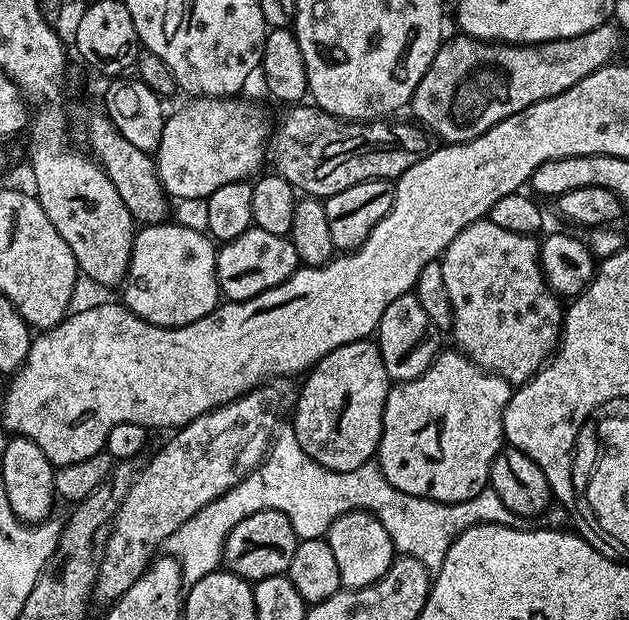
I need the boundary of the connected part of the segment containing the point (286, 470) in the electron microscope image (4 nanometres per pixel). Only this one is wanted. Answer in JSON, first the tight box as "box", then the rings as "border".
{"box":[165,425,532,584],"border":[[[282,425],[277,428],[269,451],[266,452],[265,459],[258,464],[256,470],[241,479],[231,491],[225,491],[219,499],[213,499],[203,511],[196,513],[184,525],[180,525],[180,529],[176,529],[176,533],[172,533],[166,538],[165,554],[172,555],[178,560],[178,564],[182,567],[183,584],[195,583],[200,581],[200,577],[219,570],[222,563],[222,546],[226,544],[228,533],[232,533],[232,529],[236,529],[236,525],[240,525],[240,521],[244,521],[244,517],[252,517],[252,513],[261,511],[284,513],[288,517],[288,521],[292,521],[292,529],[296,529],[299,540],[323,538],[326,530],[332,525],[332,521],[336,521],[336,517],[340,517],[344,513],[370,511],[380,521],[380,525],[384,525],[384,529],[388,529],[388,537],[392,537],[395,552],[399,556],[407,555],[420,561],[420,565],[424,565],[431,573],[437,573],[440,565],[444,565],[444,557],[456,541],[456,537],[460,533],[472,529],[477,523],[508,525],[512,529],[524,529],[525,531],[531,530],[532,527],[531,520],[524,518],[523,515],[512,513],[512,509],[508,509],[508,505],[504,505],[504,501],[500,501],[500,497],[492,489],[476,493],[476,497],[472,497],[468,501],[437,503],[431,499],[421,499],[396,489],[396,485],[392,485],[386,480],[384,473],[374,461],[360,465],[351,471],[333,471],[322,467],[316,461],[312,461],[312,457],[308,457],[308,453],[304,453],[304,449],[300,449],[300,441],[296,441],[293,426]]]}

